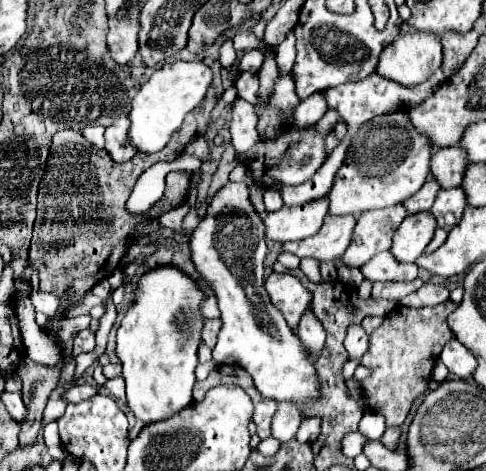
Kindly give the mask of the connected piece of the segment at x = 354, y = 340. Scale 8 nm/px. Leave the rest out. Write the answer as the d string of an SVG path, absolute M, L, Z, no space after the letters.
M359 324L351 326L345 336L345 350L349 354L349 360L361 360L367 348L369 348L369 336L365 334L365 330Z

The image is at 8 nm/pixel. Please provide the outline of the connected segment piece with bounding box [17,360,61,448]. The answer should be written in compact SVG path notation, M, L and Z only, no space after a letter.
M23 360L21 366L17 368L17 374L23 380L21 398L27 408L27 414L21 422L21 442L19 444L21 448L29 448L37 440L43 408L49 400L49 394L59 384L61 370L49 370L49 366L41 366L39 362Z

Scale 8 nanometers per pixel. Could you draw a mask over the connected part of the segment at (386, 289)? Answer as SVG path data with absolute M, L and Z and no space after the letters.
M415 278L413 282L375 282L373 284L373 298L387 298L387 300L399 300L423 286L421 278Z

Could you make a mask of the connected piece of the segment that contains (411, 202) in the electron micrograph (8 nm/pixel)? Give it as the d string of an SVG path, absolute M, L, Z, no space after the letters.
M429 178L429 182L425 182L425 186L417 194L413 194L413 198L407 198L403 202L407 206L407 212L417 214L417 212L423 212L423 210L431 210L439 190L441 190L441 186L437 186L437 182L433 182Z

